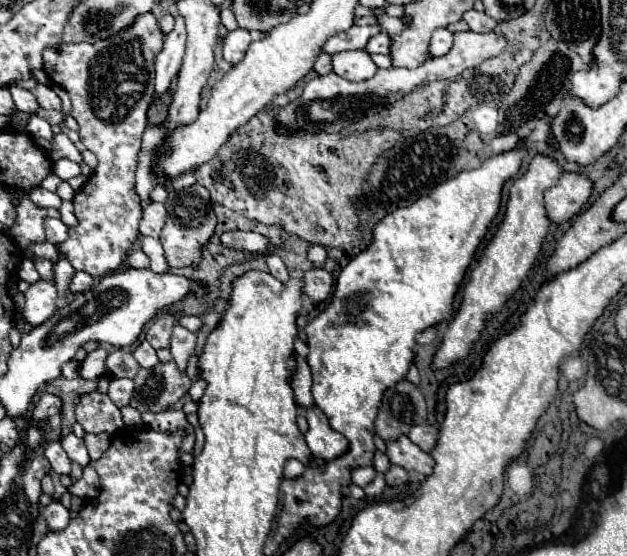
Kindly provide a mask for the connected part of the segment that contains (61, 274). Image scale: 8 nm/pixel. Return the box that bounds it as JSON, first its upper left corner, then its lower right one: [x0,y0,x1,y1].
[53,259,75,297]

